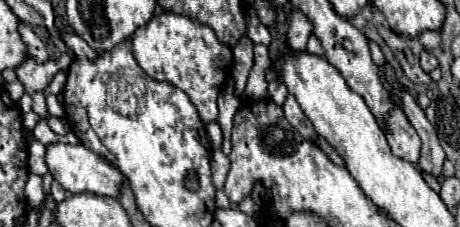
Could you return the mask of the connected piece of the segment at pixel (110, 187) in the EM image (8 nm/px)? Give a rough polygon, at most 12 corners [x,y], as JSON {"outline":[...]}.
{"outline":[[55,143],[45,163],[65,191],[119,197],[123,173],[85,145]]}

